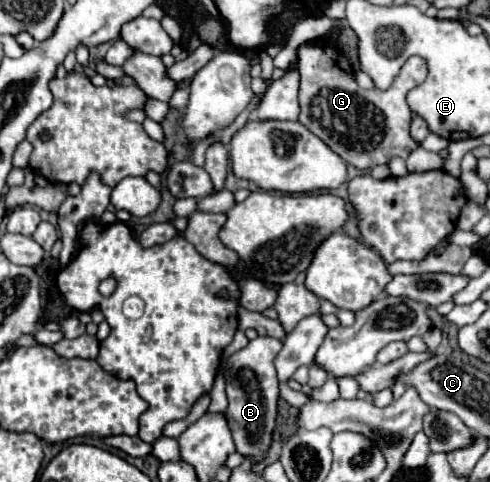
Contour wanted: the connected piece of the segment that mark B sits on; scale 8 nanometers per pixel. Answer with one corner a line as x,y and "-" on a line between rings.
257,337
249,345
227,359
227,399
229,407
225,417
233,431
233,441
241,455
253,455
255,461
263,459
271,447
271,433
275,427
277,399
279,399
279,379
275,371
275,357
283,343
275,337

